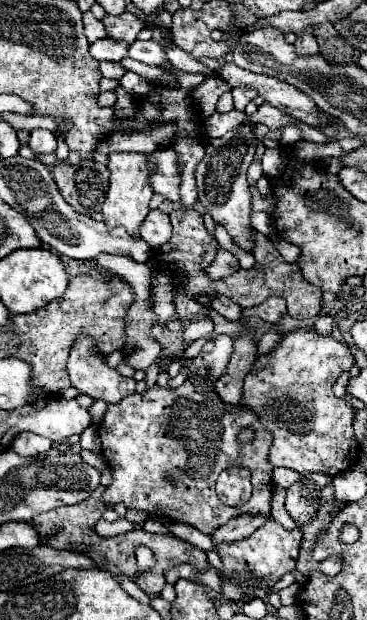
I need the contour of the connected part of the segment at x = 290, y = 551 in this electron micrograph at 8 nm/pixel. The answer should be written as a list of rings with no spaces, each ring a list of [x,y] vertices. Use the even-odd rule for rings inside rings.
[[[268,520],[262,528],[258,528],[250,538],[238,542],[224,542],[216,550],[222,558],[224,570],[220,576],[222,596],[232,602],[244,602],[244,596],[250,592],[268,592],[288,570],[294,570],[298,548],[300,548],[300,530],[284,530],[274,520]]]

